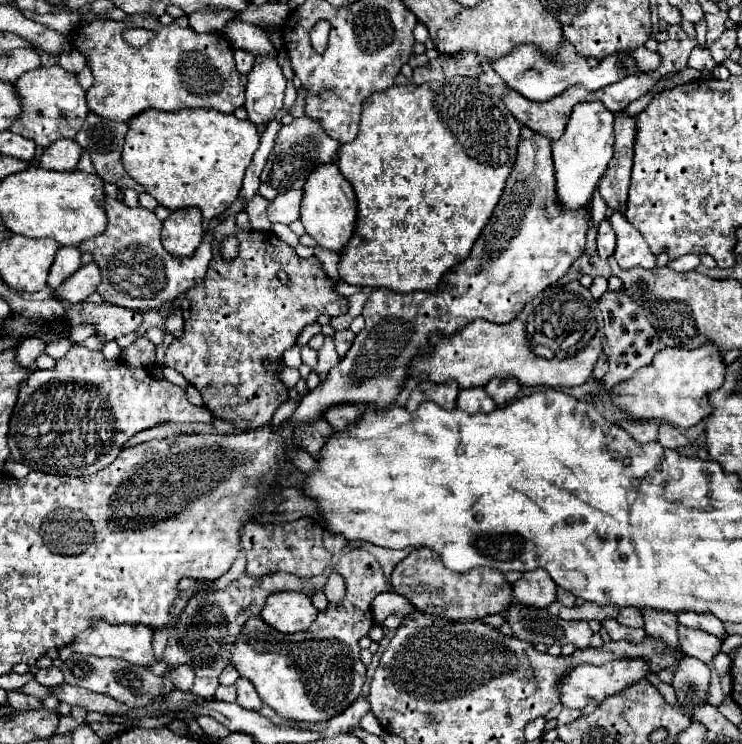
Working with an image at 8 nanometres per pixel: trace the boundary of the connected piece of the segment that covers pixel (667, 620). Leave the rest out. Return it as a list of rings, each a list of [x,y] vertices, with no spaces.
[[[642,610],[644,616],[644,630],[646,634],[654,636],[654,638],[662,638],[664,642],[668,642],[670,646],[674,646],[676,650],[678,646],[678,620],[676,614],[668,614],[668,612],[658,612],[658,610]]]

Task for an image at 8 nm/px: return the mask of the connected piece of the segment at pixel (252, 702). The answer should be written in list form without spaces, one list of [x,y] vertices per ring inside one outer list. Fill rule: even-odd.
[[[238,678],[236,688],[238,688],[238,698],[236,698],[236,702],[238,702],[240,706],[244,706],[244,708],[248,708],[248,710],[258,710],[256,706],[262,706],[260,696],[256,694],[254,686],[252,686],[246,678]]]

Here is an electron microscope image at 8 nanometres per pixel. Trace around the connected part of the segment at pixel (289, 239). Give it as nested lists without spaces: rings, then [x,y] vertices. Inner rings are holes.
[[[272,224],[271,232],[274,232],[280,240],[288,245],[297,245],[299,243],[299,237],[287,225]]]

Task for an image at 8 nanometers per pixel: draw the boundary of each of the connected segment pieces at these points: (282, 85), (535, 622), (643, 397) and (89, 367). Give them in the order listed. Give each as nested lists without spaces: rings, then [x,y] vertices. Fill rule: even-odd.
[[[276,56],[254,58],[254,66],[248,72],[246,84],[246,110],[248,120],[254,124],[264,124],[282,110],[286,90],[286,78],[278,66]]]
[[[516,600],[502,612],[506,624],[512,628],[512,636],[530,644],[574,644],[576,648],[588,648],[592,630],[588,622],[566,622],[556,616],[548,616],[546,608],[524,606]]]
[[[706,342],[706,346],[694,350],[664,348],[654,356],[650,366],[640,368],[632,378],[616,384],[616,390],[612,392],[612,404],[638,420],[668,422],[678,428],[692,428],[712,414],[708,394],[722,386],[724,376],[726,364],[722,350],[712,342]]]
[[[72,346],[64,358],[56,360],[52,370],[34,370],[18,390],[18,400],[10,418],[8,446],[12,460],[46,474],[82,476],[94,474],[112,464],[130,436],[154,428],[164,422],[204,422],[212,424],[214,416],[208,408],[196,408],[188,402],[184,388],[174,386],[166,378],[154,378],[148,370],[134,370],[120,360],[106,360],[102,352]]]

